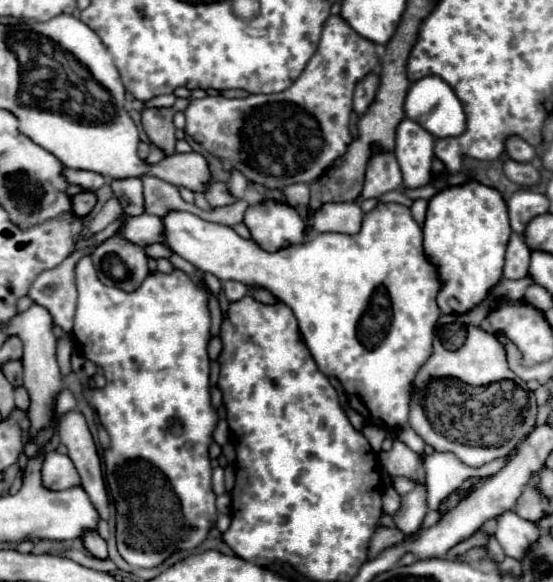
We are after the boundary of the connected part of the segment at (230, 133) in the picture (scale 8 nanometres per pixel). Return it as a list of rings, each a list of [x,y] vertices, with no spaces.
[[[330,16],[324,24],[316,54],[310,58],[308,66],[290,88],[278,94],[250,94],[246,98],[224,98],[222,94],[198,100],[190,98],[190,104],[184,110],[186,134],[216,158],[228,160],[232,168],[242,172],[248,180],[258,182],[270,190],[282,190],[284,186],[296,182],[310,184],[320,176],[322,168],[328,168],[346,152],[350,144],[348,120],[352,112],[354,88],[374,70],[376,64],[376,44],[358,36],[340,16]]]

